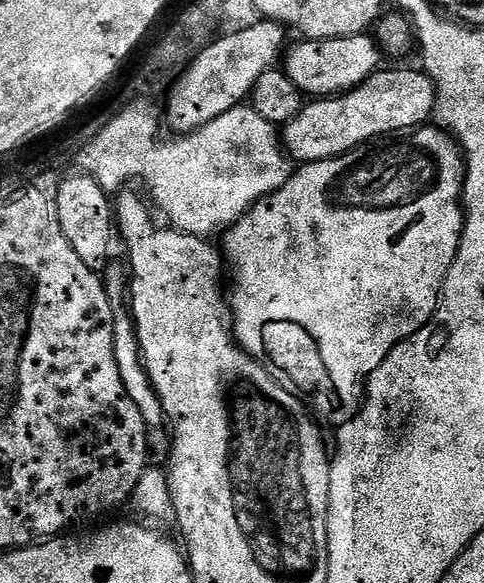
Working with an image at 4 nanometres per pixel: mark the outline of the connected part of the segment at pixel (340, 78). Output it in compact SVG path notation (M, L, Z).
M354 34L348 38L299 41L303 42L297 43L295 47L292 45L282 55L281 69L307 96L334 96L345 90L357 88L381 66L381 51L374 37L367 34Z

